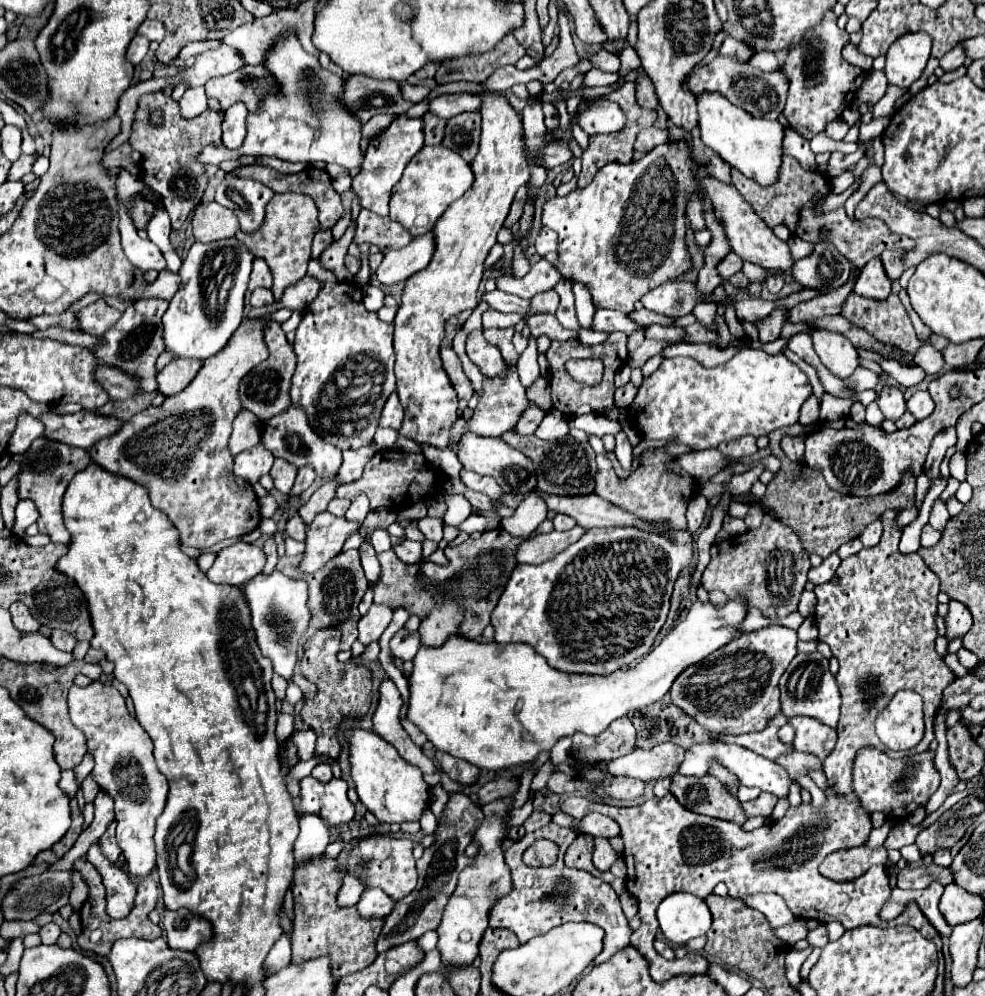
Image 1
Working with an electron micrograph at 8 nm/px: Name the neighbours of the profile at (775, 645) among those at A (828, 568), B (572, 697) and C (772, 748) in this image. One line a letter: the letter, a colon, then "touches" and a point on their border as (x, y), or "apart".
A: apart
B: touches (702, 659)
C: touches (756, 731)

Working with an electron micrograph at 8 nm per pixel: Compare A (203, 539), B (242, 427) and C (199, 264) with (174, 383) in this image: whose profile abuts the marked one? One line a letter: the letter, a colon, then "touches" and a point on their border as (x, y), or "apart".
A: touches (188, 383)
B: apart
C: touches (190, 358)

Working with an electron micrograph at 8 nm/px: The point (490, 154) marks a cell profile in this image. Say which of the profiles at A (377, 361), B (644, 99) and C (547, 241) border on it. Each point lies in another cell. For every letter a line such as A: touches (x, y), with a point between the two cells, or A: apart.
A: touches (394, 358)
B: apart
C: apart

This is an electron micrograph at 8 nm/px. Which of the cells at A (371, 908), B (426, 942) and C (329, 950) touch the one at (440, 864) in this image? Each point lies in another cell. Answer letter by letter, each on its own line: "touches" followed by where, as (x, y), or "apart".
A: touches (390, 911)
B: touches (425, 932)
C: touches (378, 935)

